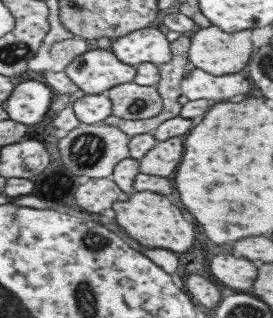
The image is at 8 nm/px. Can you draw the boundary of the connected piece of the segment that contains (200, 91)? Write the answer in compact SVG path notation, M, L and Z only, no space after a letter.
M193 68L181 79L179 89L181 95L191 101L238 100L247 95L248 81L240 72L214 76L199 68Z

